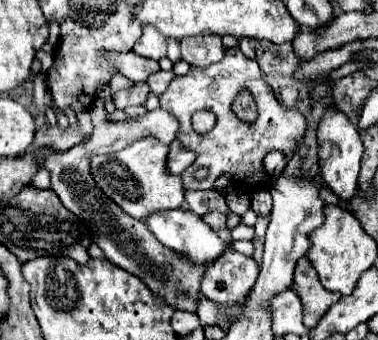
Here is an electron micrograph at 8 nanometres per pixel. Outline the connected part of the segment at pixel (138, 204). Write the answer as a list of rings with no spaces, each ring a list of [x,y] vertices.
[[[152,136],[140,138],[128,144],[124,150],[106,156],[94,156],[90,160],[90,174],[94,176],[96,186],[110,200],[114,200],[126,214],[130,214],[136,220],[146,220],[156,212],[180,208],[184,202],[184,188],[180,176],[170,176],[164,170],[166,154],[168,146],[162,144],[160,140]]]

